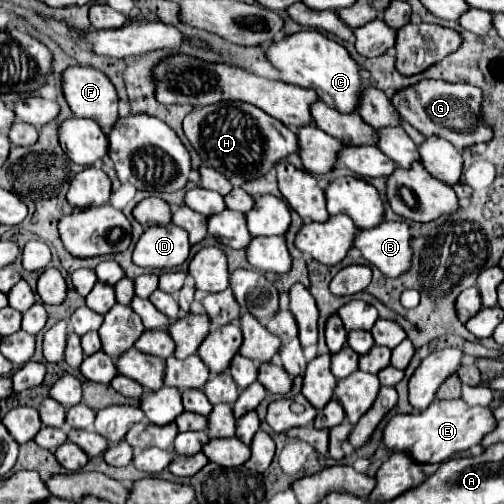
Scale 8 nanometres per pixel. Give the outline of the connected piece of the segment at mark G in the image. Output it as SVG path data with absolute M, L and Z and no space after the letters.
M421 80L417 86L409 86L393 98L397 112L405 122L417 128L423 136L439 136L451 142L457 150L465 150L493 138L491 126L483 120L481 102L483 96L479 88L471 84L449 84L443 80Z

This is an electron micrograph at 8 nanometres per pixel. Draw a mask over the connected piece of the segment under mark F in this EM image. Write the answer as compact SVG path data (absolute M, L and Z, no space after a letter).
M71 66L63 72L63 92L77 118L95 120L103 132L117 122L119 98L111 80L95 68Z

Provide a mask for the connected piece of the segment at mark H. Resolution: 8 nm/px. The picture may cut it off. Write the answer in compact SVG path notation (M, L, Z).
M217 102L209 106L197 106L191 114L185 116L183 130L191 146L201 156L203 166L219 170L227 178L261 178L271 168L275 168L277 162L299 150L297 132L245 102Z

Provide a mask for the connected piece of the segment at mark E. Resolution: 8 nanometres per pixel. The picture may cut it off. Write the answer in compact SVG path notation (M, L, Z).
M435 400L425 412L397 414L391 418L383 432L383 446L391 452L407 452L419 464L439 464L455 456L457 452L479 446L481 440L495 430L497 422L489 406L469 406L465 400Z

